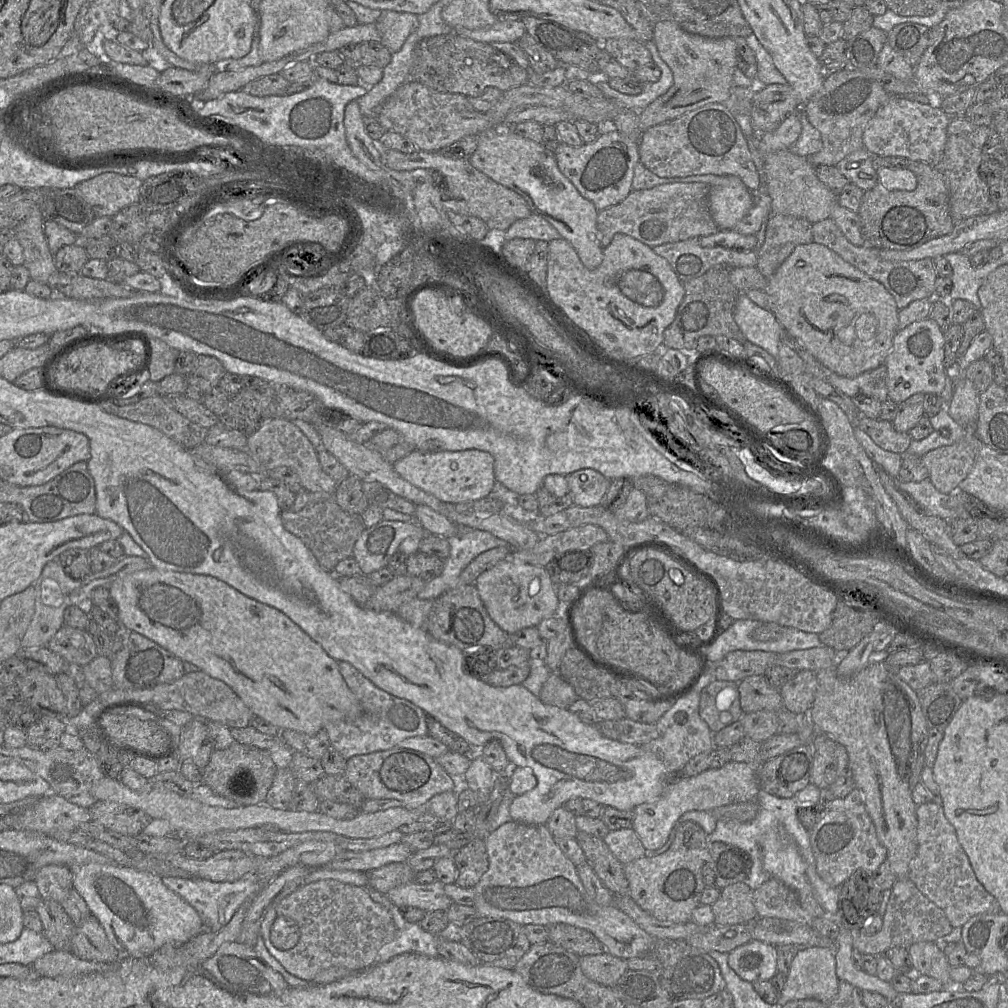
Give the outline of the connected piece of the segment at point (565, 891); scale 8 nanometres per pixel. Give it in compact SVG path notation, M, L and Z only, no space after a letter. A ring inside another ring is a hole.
M509 821L490 832L484 840L489 859L487 871L474 886L474 908L479 917L511 920L522 926L535 924L549 927L568 924L591 932L605 947L605 952L621 959L631 959L651 952L655 939L615 906L598 904L584 888L576 866L563 854L545 825L528 825Z

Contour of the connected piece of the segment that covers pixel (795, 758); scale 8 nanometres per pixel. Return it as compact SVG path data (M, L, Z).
M810 743L795 747L767 762L757 770L759 787L778 798L793 798L810 783L813 763L813 750Z

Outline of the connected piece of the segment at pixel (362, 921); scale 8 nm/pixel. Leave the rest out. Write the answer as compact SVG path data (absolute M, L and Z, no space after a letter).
M326 879L299 886L263 913L260 936L269 954L290 974L312 982L321 971L331 967L358 972L375 964L379 950L393 940L396 926L388 909L375 902L361 886Z

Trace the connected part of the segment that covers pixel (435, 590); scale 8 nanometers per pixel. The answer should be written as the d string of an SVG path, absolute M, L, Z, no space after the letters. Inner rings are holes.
M472 528L460 531L447 538L450 544L449 556L444 560L440 575L428 581L416 596L419 599L434 600L449 589L453 589L461 572L481 553L508 543L493 534Z

